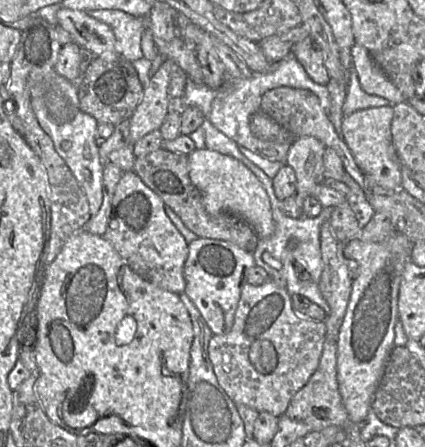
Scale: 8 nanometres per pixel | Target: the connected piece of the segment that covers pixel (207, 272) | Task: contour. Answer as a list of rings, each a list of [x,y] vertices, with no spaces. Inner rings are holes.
[[[198,238],[188,243],[184,264],[185,294],[199,310],[214,335],[230,332],[247,271],[256,266],[253,255],[239,246],[224,241]]]

